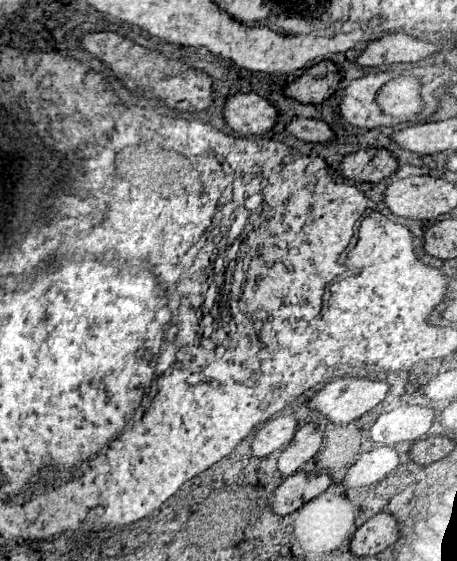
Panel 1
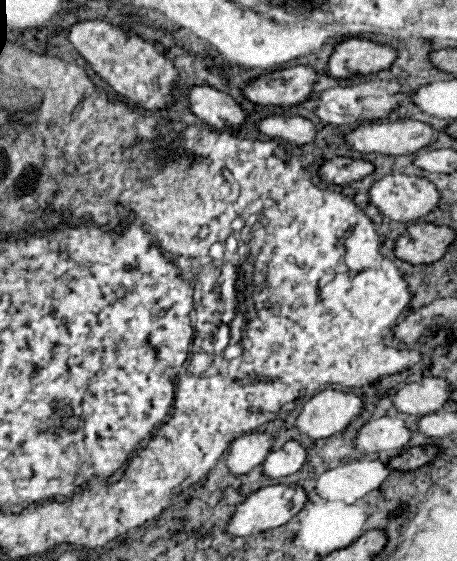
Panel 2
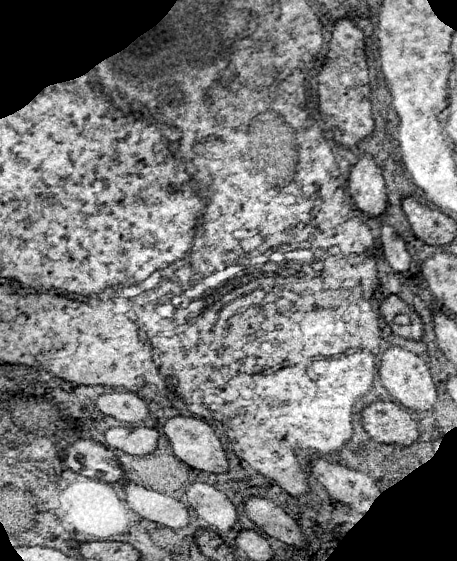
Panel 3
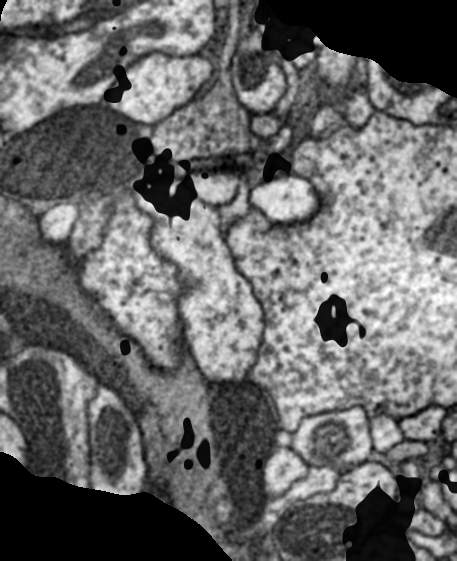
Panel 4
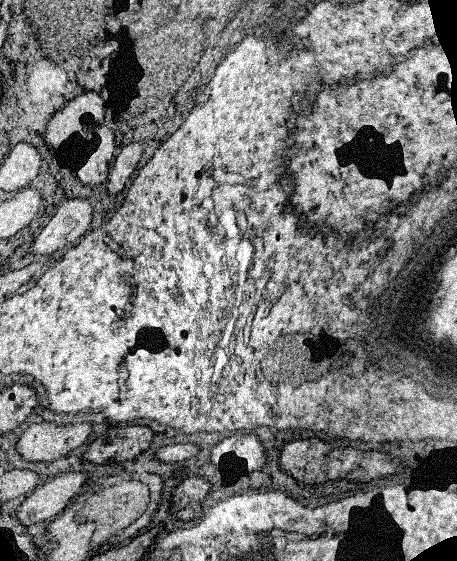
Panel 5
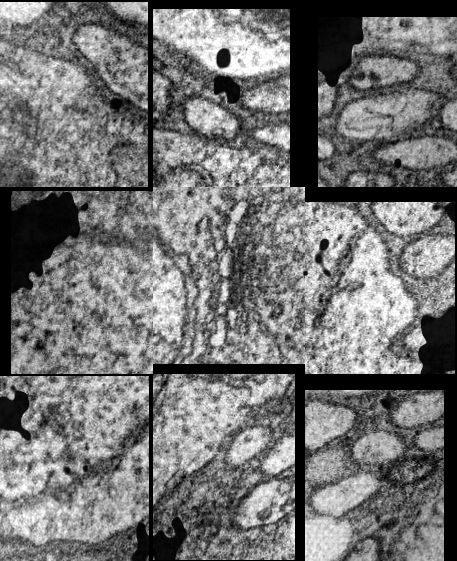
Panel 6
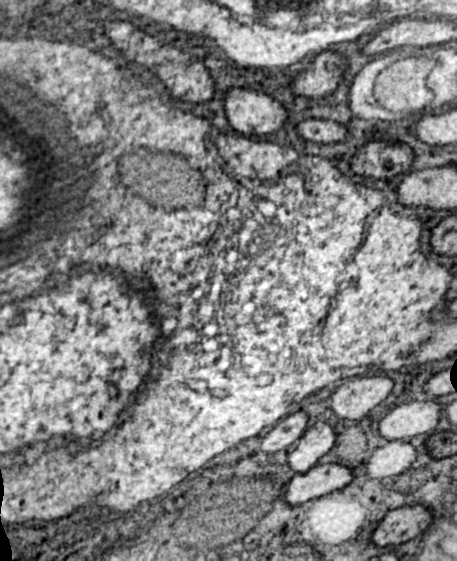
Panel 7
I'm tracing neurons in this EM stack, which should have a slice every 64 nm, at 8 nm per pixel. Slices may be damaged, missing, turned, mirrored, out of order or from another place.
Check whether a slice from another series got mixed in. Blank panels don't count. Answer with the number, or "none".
4

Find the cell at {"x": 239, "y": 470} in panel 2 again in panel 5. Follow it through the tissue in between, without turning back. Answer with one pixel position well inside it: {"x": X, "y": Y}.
{"x": 129, "y": 156}

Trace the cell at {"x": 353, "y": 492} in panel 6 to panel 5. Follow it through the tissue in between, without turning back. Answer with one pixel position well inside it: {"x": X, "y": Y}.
{"x": 18, "y": 169}

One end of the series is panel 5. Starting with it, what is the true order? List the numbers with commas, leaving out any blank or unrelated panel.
5, 7, 1, 3, 6, 2

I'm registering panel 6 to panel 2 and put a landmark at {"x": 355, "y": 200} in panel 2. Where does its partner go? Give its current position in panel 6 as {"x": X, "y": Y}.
{"x": 353, "y": 215}

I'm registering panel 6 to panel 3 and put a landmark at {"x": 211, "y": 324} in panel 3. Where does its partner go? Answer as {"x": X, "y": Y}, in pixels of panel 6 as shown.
{"x": 253, "y": 310}

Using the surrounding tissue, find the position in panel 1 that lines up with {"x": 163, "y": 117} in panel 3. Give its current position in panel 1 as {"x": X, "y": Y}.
{"x": 58, "y": 237}

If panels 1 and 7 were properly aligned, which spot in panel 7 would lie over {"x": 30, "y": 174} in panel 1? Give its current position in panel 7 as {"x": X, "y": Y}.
{"x": 38, "y": 178}

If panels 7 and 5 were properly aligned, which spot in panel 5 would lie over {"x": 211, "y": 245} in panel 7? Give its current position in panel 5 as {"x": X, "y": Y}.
{"x": 251, "y": 319}

